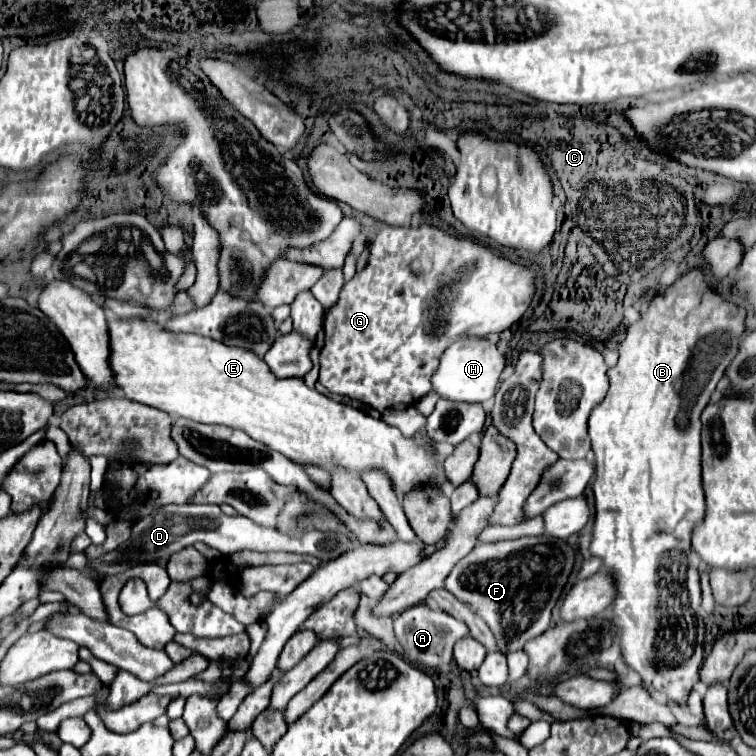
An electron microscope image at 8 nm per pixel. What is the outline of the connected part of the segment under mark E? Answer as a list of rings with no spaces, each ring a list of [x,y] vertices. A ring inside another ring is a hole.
[[[108,320],[108,330],[116,384],[124,396],[134,402],[158,408],[172,418],[188,418],[202,424],[222,424],[244,430],[250,438],[278,450],[298,466],[316,464],[330,474],[334,468],[344,468],[356,476],[362,476],[366,470],[380,470],[390,478],[400,500],[420,488],[438,488],[444,492],[450,488],[450,480],[436,460],[434,448],[426,448],[414,436],[406,438],[396,426],[390,426],[384,420],[376,420],[350,404],[336,402],[320,394],[316,388],[308,388],[302,378],[276,378],[268,370],[268,364],[246,348],[232,348],[196,334],[172,334],[160,330],[160,324],[150,320]]]

